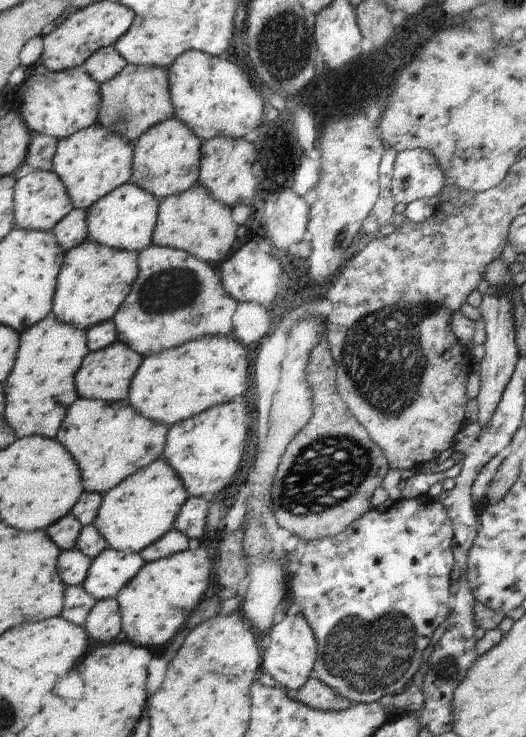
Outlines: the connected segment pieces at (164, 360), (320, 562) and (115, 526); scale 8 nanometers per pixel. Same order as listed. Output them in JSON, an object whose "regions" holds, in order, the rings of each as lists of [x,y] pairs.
{"regions":[[[[207,336],[205,340],[197,342],[193,340],[191,344],[181,344],[179,348],[169,348],[144,357],[141,368],[132,380],[129,402],[133,404],[133,408],[137,408],[137,412],[147,416],[149,420],[167,424],[170,429],[177,422],[189,420],[205,410],[241,399],[241,396],[245,396],[245,392],[249,390],[249,372],[251,372],[249,352],[241,341],[236,338]]],[[[425,495],[412,499],[400,498],[396,502],[390,503],[384,512],[375,510],[366,512],[341,534],[327,536],[327,538],[304,544],[300,567],[292,578],[292,592],[294,602],[301,606],[301,614],[312,625],[319,643],[319,657],[315,668],[313,668],[312,677],[322,680],[329,688],[333,688],[339,694],[339,698],[343,696],[345,700],[350,700],[353,704],[378,702],[387,694],[399,694],[408,688],[413,676],[417,674],[419,667],[423,664],[421,660],[423,650],[431,644],[430,640],[433,635],[441,631],[441,624],[448,619],[452,612],[450,609],[453,601],[451,574],[453,574],[456,563],[453,538],[455,538],[455,528],[453,528],[453,520],[449,516],[449,511],[442,503],[433,500],[429,495]]],[[[165,458],[157,459],[123,480],[111,492],[104,493],[94,525],[111,548],[140,553],[175,529],[177,517],[190,496],[184,480],[172,465]]]]}

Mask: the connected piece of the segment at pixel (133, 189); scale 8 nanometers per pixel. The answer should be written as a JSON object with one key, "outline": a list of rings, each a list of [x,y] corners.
{"outline":[[[133,182],[124,184],[86,209],[89,240],[109,248],[140,253],[154,244],[153,234],[158,221],[159,207],[160,200],[151,192],[139,188]]]}

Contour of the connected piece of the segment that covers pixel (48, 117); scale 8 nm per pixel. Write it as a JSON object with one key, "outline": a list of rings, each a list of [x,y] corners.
{"outline":[[[85,69],[69,70],[36,75],[29,72],[21,84],[21,114],[35,133],[47,134],[65,140],[73,134],[99,122],[101,108],[100,84]]]}

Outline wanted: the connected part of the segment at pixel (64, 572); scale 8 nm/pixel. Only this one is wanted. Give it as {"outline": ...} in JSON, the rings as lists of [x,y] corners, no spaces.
{"outline":[[[77,547],[62,551],[58,559],[58,571],[64,583],[68,586],[83,586],[88,579],[93,559],[89,558]]]}

